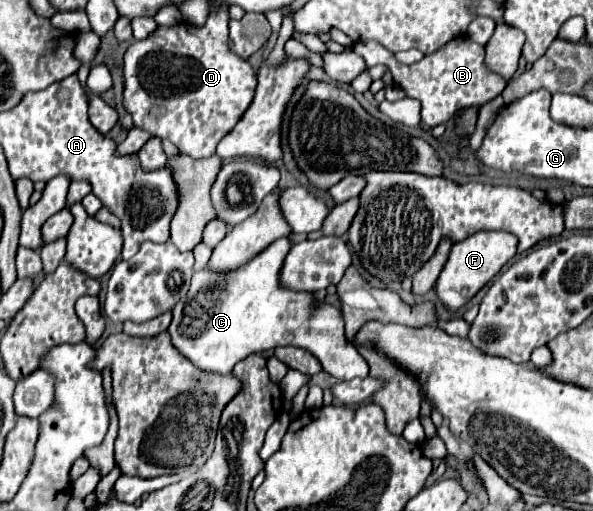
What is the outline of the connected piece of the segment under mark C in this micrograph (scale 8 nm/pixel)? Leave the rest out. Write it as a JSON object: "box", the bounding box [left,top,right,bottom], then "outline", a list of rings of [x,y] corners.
{"box":[168,237,368,381],"outline":[[[288,237],[278,239],[272,243],[272,247],[264,249],[264,253],[258,255],[256,261],[248,263],[248,267],[240,271],[232,271],[232,275],[212,275],[208,269],[196,271],[192,277],[190,291],[176,307],[172,309],[172,323],[168,327],[168,333],[172,337],[172,345],[192,361],[192,365],[200,367],[202,371],[208,373],[218,373],[218,375],[228,375],[232,373],[234,365],[246,359],[252,353],[262,353],[280,345],[288,345],[286,333],[292,333],[292,345],[308,349],[312,355],[316,355],[330,375],[334,375],[340,381],[352,381],[352,379],[366,379],[368,377],[368,363],[366,359],[346,343],[344,337],[344,321],[340,319],[340,311],[332,305],[318,303],[312,293],[294,293],[294,291],[284,291],[278,287],[278,271],[280,263],[284,261],[284,255],[288,253],[288,247],[292,243]]]}

